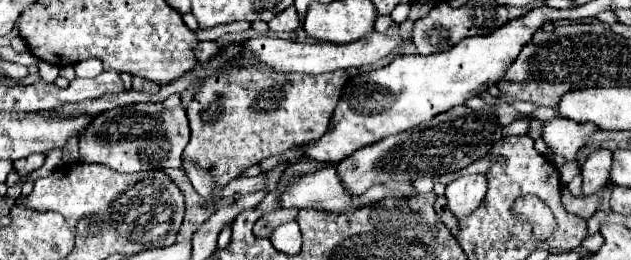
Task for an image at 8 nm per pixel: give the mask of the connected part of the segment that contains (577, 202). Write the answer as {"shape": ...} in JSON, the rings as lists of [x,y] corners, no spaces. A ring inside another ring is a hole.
{"shape":[[[567,188],[563,190],[563,194],[561,194],[561,204],[563,204],[563,208],[569,212],[569,214],[575,214],[575,216],[579,216],[579,218],[583,218],[583,220],[589,220],[591,218],[591,214],[597,210],[597,204],[599,204],[599,198],[603,196],[603,192],[605,192],[605,188],[601,190],[601,192],[597,192],[597,194],[593,194],[593,196],[573,196]]]}

